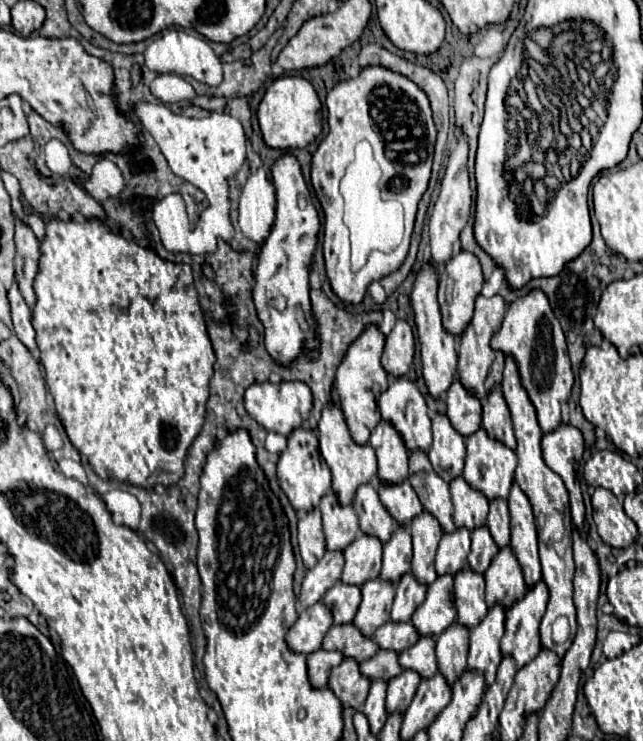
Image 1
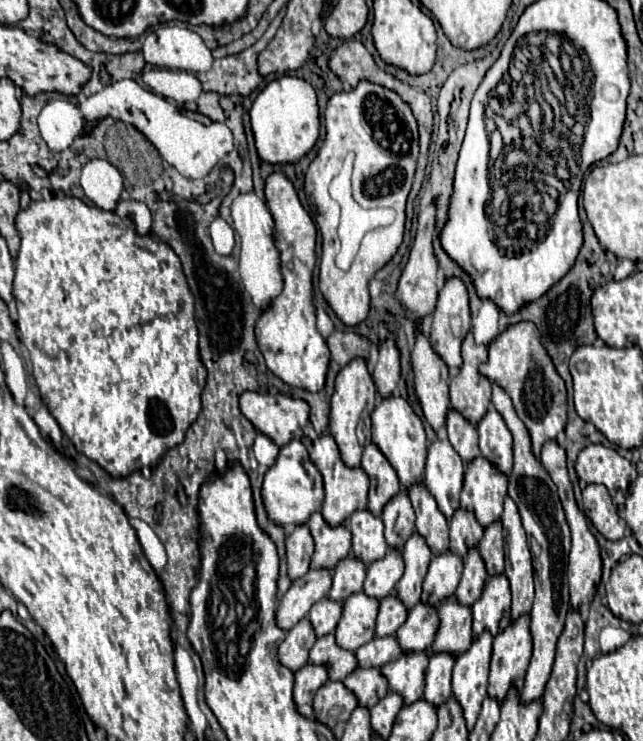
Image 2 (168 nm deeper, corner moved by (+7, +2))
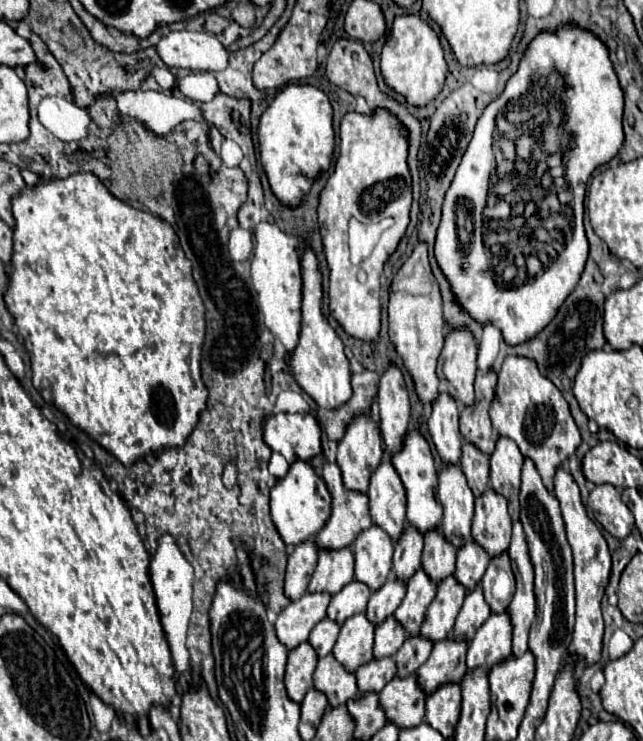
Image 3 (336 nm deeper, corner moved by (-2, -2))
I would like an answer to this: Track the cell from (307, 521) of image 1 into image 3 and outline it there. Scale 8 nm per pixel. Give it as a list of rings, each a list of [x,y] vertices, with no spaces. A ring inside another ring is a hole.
[[[313,540],[297,544],[295,550],[289,554],[285,574],[285,594],[291,600],[297,600],[307,592],[307,582],[311,580],[311,570],[315,570],[317,554],[319,554],[317,544]]]

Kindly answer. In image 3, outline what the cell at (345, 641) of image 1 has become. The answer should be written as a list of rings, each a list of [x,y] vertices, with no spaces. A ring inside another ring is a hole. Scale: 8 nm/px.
[[[333,654],[319,658],[313,680],[315,688],[327,694],[331,706],[345,704],[349,698],[357,696],[355,674],[349,672],[343,664],[339,664]]]

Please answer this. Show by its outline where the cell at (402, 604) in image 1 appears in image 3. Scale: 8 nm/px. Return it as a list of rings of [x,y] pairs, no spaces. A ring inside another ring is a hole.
[[[395,616],[387,618],[375,630],[373,656],[375,658],[393,656],[401,648],[401,644],[403,644],[405,638],[407,638],[407,630],[403,630],[403,626],[399,626],[399,622],[395,622]]]

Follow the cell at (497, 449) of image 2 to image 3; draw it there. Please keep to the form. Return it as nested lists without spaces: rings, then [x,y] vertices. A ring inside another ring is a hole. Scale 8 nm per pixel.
[[[499,438],[491,454],[491,486],[509,500],[509,514],[513,520],[519,518],[519,486],[521,486],[521,464],[523,454],[511,438]]]

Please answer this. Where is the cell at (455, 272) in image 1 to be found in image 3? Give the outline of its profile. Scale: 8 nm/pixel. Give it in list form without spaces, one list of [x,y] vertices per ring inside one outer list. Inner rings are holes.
[[[449,328],[445,346],[439,356],[437,376],[443,380],[447,392],[459,406],[473,404],[473,380],[477,372],[477,342],[475,336],[463,328]]]

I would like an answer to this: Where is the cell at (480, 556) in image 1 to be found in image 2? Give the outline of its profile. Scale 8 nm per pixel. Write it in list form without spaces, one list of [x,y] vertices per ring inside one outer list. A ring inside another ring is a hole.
[[[470,550],[470,554],[464,558],[464,572],[462,572],[462,582],[458,584],[456,590],[456,600],[458,604],[464,606],[472,606],[480,596],[482,596],[482,588],[486,584],[486,568],[482,562],[482,556],[478,554],[478,550]]]

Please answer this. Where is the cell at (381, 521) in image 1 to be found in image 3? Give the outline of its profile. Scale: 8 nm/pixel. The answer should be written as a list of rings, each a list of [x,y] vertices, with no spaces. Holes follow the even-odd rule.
[[[379,526],[363,530],[353,542],[355,554],[355,578],[365,582],[371,590],[383,586],[391,572],[393,540]]]

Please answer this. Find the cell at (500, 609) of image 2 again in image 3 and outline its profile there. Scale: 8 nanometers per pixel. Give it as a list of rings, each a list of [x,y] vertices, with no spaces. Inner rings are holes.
[[[505,612],[491,614],[487,622],[473,636],[467,650],[467,666],[473,670],[475,666],[487,666],[501,662],[511,654],[511,616]]]

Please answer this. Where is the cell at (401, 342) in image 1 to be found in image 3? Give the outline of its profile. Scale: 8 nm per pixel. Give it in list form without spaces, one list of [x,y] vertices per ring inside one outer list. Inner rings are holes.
[[[389,366],[379,380],[379,420],[381,436],[385,442],[385,454],[391,456],[401,448],[403,436],[409,426],[409,394],[403,372],[397,366]]]

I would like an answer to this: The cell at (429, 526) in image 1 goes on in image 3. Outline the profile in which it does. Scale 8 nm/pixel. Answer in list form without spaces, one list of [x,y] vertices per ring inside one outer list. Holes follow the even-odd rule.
[[[419,568],[407,582],[407,594],[401,602],[401,606],[395,610],[395,618],[405,626],[407,634],[417,634],[419,626],[423,622],[425,610],[435,598],[437,584],[431,580],[431,576]]]

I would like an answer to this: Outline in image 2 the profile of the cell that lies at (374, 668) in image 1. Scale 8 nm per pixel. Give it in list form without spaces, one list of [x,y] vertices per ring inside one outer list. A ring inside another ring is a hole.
[[[356,668],[350,678],[344,680],[344,686],[356,696],[358,706],[372,708],[378,704],[386,694],[386,678],[382,678],[380,670],[362,670]]]

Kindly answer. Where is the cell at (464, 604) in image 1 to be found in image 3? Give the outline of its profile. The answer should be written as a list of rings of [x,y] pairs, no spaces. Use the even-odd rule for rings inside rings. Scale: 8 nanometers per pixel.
[[[453,636],[447,642],[435,642],[429,660],[417,670],[425,692],[433,692],[445,682],[459,682],[465,676],[467,644],[467,640],[455,640]]]

